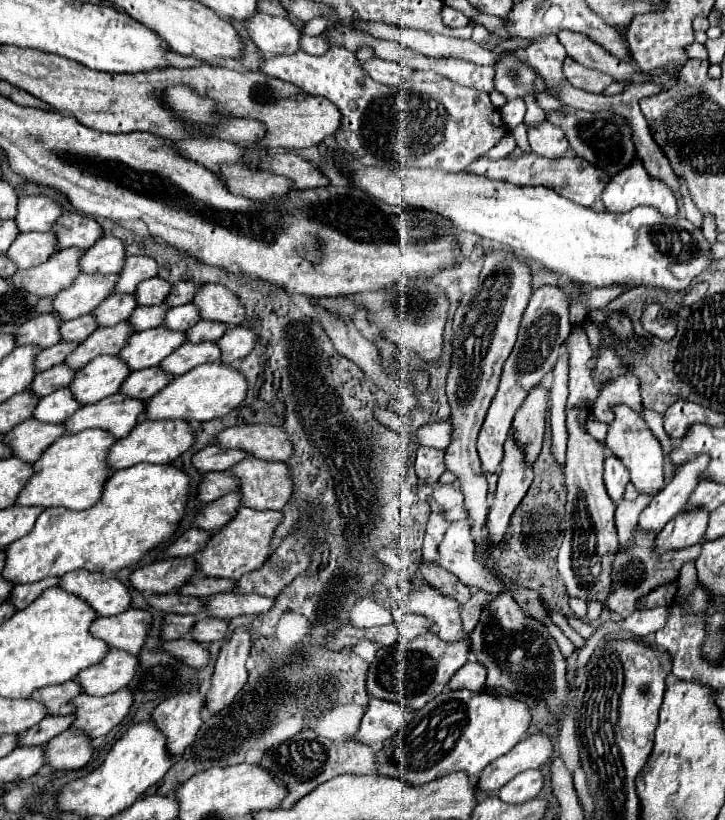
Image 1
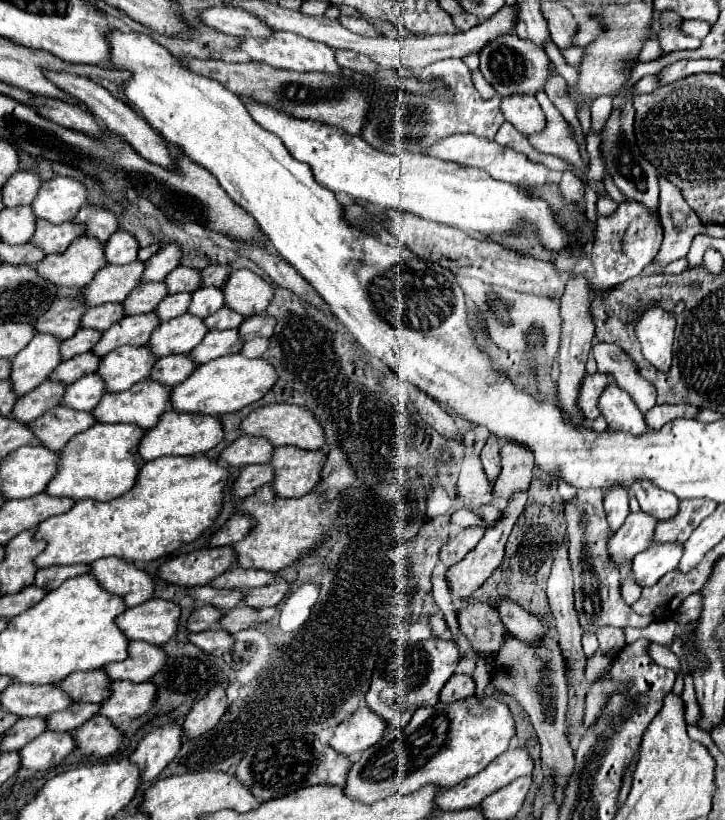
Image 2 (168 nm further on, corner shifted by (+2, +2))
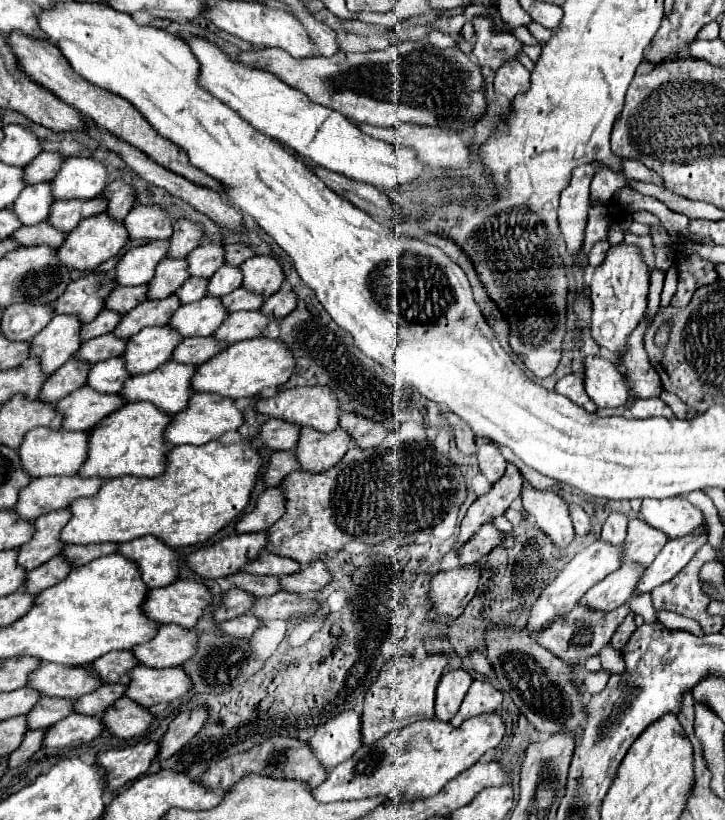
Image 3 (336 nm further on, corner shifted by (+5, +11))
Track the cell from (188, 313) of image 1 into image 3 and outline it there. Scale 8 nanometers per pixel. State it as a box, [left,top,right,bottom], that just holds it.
[208,266,242,296]

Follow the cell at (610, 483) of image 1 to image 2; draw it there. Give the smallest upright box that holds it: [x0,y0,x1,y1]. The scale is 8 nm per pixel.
[605,487,629,531]

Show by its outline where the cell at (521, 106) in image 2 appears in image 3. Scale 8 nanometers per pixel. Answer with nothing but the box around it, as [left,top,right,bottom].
[496,62,530,100]

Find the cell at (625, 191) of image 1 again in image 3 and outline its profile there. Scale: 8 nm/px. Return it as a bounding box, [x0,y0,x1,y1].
[592,242,648,360]

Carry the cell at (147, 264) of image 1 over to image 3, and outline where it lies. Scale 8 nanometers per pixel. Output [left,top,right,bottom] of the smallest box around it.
[168,218,204,258]

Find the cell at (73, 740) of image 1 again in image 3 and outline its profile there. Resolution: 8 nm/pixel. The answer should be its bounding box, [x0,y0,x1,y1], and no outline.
[102,698,154,738]

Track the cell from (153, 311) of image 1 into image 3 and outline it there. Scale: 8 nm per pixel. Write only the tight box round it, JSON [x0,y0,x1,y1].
[176,276,208,304]

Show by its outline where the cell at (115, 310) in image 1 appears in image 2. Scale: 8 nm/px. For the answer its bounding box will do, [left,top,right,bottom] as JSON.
[121,281,167,315]

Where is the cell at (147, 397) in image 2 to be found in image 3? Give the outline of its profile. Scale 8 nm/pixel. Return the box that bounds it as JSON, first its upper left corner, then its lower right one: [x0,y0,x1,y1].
[120,360,196,414]

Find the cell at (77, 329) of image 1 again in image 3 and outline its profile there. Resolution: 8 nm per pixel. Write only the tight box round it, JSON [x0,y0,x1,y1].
[106,286,148,314]

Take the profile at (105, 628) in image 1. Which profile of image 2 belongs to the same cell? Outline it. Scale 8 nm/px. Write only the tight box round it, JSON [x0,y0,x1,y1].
[115,599,179,645]

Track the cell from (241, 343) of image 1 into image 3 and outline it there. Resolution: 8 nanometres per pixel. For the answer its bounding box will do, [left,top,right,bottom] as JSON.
[262,290,296,318]

